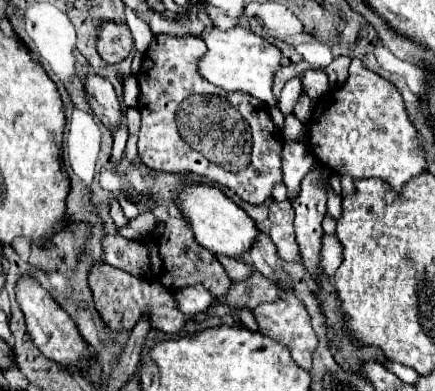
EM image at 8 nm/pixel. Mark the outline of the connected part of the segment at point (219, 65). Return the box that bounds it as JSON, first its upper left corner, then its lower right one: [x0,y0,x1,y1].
[199,27,283,101]

